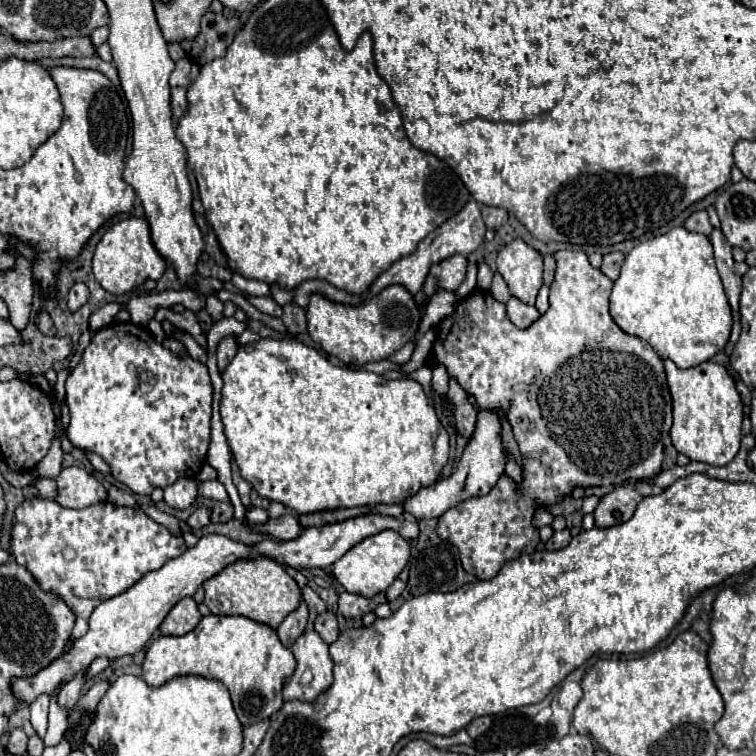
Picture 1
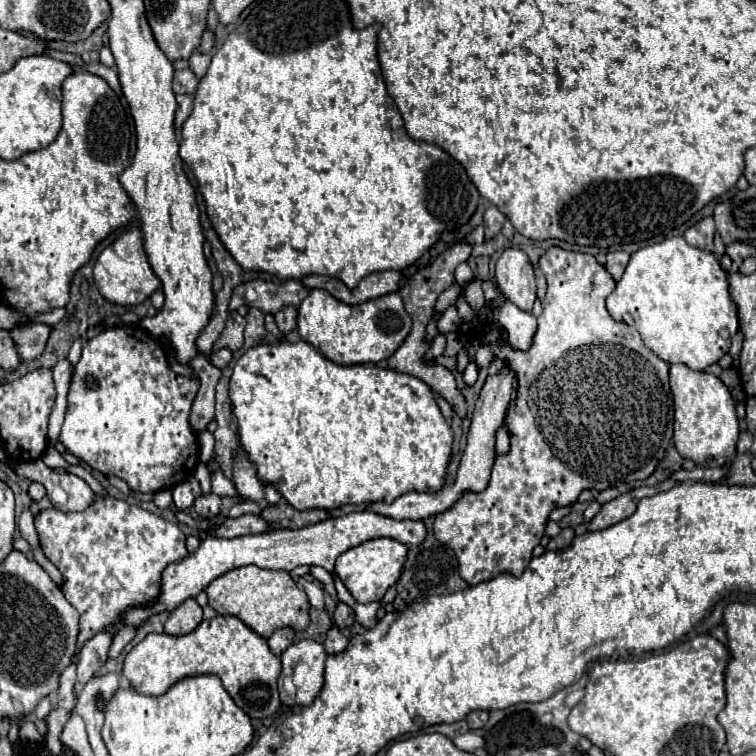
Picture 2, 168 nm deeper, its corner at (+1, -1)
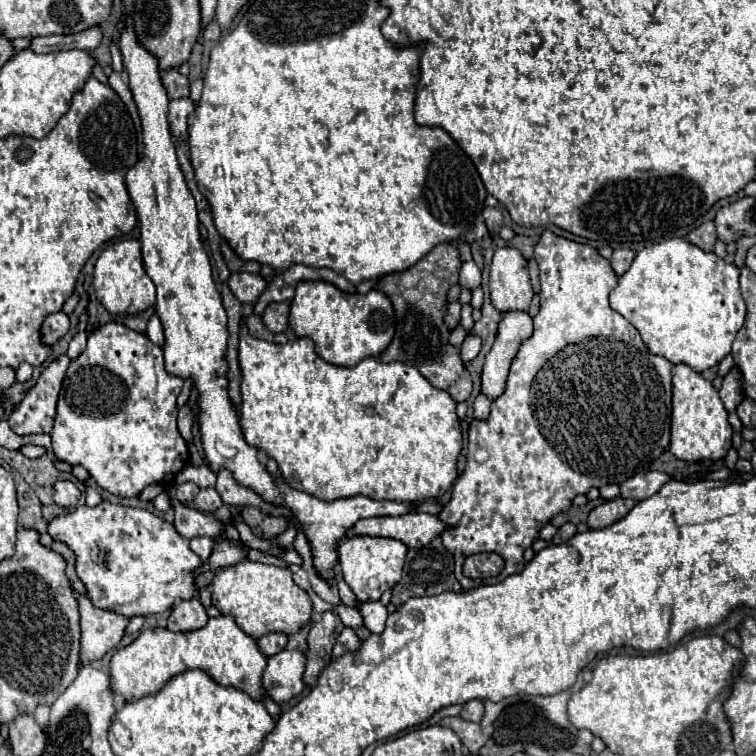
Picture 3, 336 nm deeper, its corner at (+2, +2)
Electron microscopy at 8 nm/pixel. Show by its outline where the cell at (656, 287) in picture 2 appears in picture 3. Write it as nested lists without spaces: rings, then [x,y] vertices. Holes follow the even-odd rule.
[[[678,236],[651,243],[641,249],[629,271],[619,277],[619,285],[611,291],[609,303],[611,309],[633,323],[653,355],[661,355],[671,363],[685,363],[697,373],[719,365],[719,361],[731,353],[731,345],[737,331],[743,327],[747,313],[739,291],[739,269],[725,263],[715,253],[705,253]]]

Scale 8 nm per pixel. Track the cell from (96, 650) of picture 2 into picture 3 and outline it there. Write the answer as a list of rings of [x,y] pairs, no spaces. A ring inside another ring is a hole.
[[[75,593],[81,611],[81,663],[101,659],[107,651],[117,647],[129,625],[129,617],[117,615],[115,611],[105,611],[93,607],[93,603]]]

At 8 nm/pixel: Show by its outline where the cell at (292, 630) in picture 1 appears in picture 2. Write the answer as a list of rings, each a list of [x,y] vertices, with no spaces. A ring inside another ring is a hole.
[[[290,626],[276,630],[276,632],[268,638],[270,650],[272,650],[276,656],[280,656],[280,654],[294,642],[294,634],[296,634],[296,632],[294,632],[294,628],[290,628]]]

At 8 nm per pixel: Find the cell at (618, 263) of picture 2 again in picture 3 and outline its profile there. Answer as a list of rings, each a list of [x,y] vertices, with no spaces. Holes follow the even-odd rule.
[[[615,249],[611,257],[611,267],[617,275],[623,275],[631,267],[633,259],[635,259],[635,253],[631,249]]]

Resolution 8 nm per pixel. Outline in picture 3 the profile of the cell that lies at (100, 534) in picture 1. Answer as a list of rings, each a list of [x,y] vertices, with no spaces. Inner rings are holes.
[[[101,501],[97,507],[77,507],[65,515],[55,517],[49,523],[53,539],[67,543],[77,555],[77,573],[89,591],[89,599],[99,609],[109,609],[125,617],[163,613],[171,609],[175,601],[191,599],[197,593],[195,573],[201,567],[199,555],[189,547],[189,539],[177,535],[175,527],[147,509],[123,507],[109,501]]]

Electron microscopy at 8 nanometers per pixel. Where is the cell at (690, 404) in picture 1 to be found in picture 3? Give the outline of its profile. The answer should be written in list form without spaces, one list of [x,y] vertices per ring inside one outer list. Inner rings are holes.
[[[689,365],[672,368],[671,447],[669,451],[681,461],[717,461],[731,449],[733,429],[727,423],[727,411],[717,389]]]

